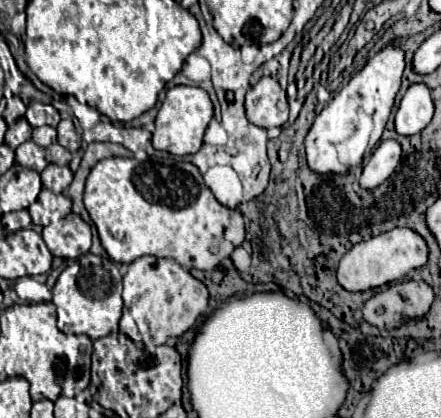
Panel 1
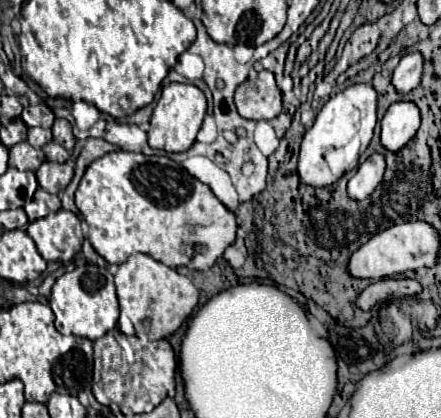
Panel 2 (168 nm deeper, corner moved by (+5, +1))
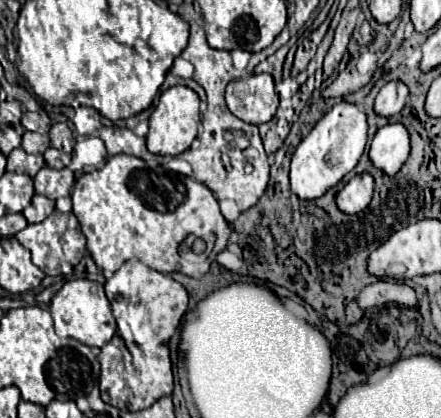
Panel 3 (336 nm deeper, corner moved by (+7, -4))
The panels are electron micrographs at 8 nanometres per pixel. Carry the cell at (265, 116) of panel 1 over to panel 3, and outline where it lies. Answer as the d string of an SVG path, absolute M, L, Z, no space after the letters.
M269 73L245 75L227 85L225 91L229 111L245 123L261 125L271 121L279 107L273 77Z

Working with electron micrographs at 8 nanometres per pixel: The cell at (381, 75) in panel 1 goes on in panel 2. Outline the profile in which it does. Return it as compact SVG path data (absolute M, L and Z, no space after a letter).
M353 84L329 98L319 110L315 124L305 132L299 152L299 176L309 186L331 186L357 166L361 152L369 146L377 124L379 92L373 84Z

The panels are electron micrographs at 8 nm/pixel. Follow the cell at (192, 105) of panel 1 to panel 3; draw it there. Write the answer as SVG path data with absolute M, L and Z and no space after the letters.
M185 85L169 87L161 93L157 107L149 117L149 133L147 133L147 149L157 155L179 155L189 149L199 129L199 97L193 89Z

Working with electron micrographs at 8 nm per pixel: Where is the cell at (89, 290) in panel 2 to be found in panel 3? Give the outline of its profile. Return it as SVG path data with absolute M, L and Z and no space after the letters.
M89 279L67 281L59 289L59 293L53 297L49 311L55 321L57 335L77 339L89 347L103 347L105 343L111 341L111 337L115 335L115 329L117 329L109 301L105 299L105 289L97 281L89 281Z

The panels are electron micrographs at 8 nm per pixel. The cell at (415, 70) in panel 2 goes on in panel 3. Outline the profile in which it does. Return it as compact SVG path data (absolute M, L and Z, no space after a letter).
M389 81L379 93L377 93L377 99L375 99L375 115L379 117L393 117L397 115L405 101L407 101L407 95L409 95L409 89L405 87L405 83L401 81Z

